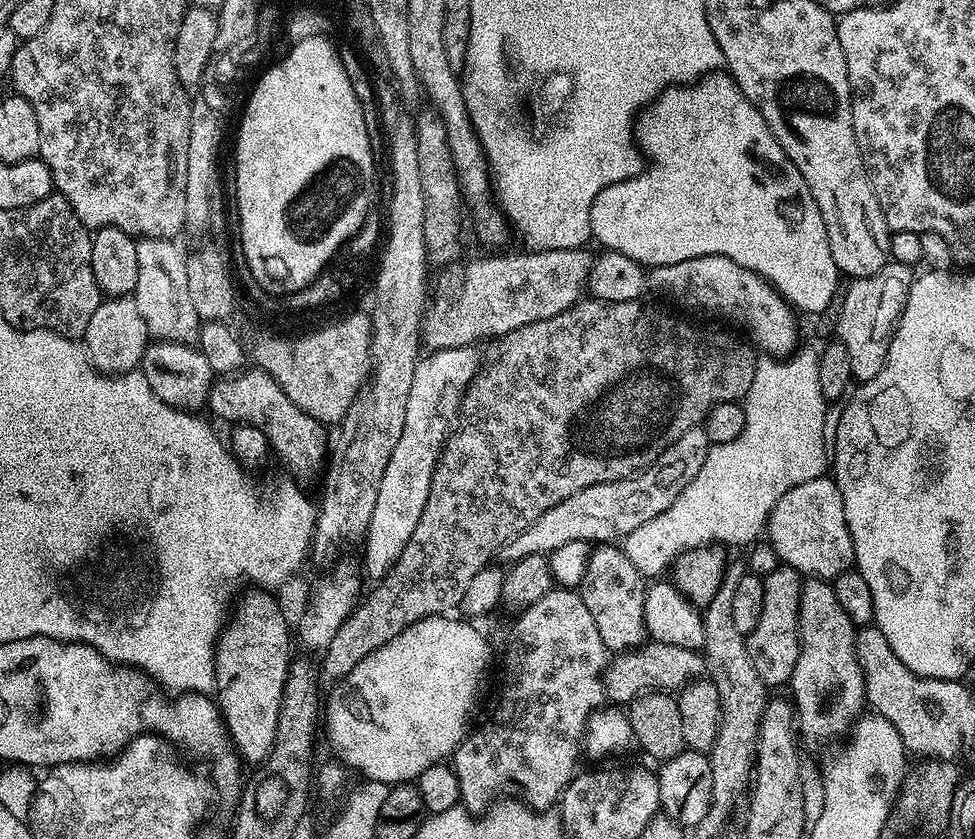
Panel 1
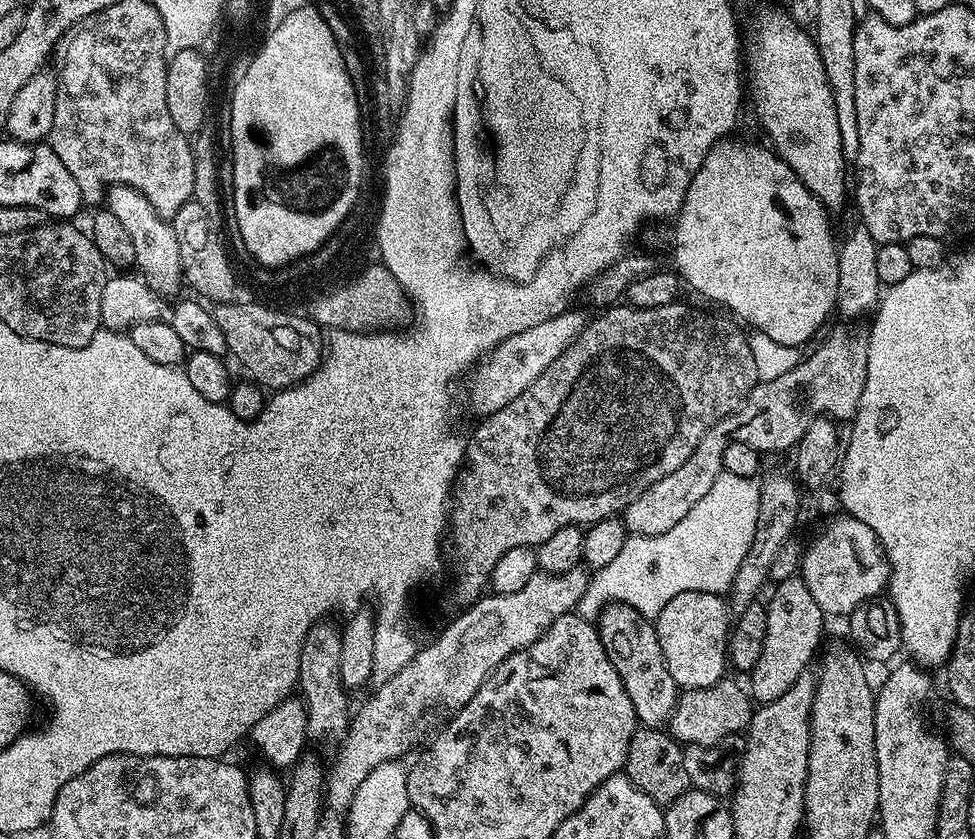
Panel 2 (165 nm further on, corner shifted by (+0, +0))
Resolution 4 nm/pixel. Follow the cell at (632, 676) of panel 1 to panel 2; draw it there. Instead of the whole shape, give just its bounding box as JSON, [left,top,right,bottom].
[670,678,754,748]

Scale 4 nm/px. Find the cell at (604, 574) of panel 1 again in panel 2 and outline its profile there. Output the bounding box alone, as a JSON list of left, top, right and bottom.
[598,602,678,728]

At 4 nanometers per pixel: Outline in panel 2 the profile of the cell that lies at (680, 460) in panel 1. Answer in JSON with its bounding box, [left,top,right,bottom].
[622,332,867,536]

